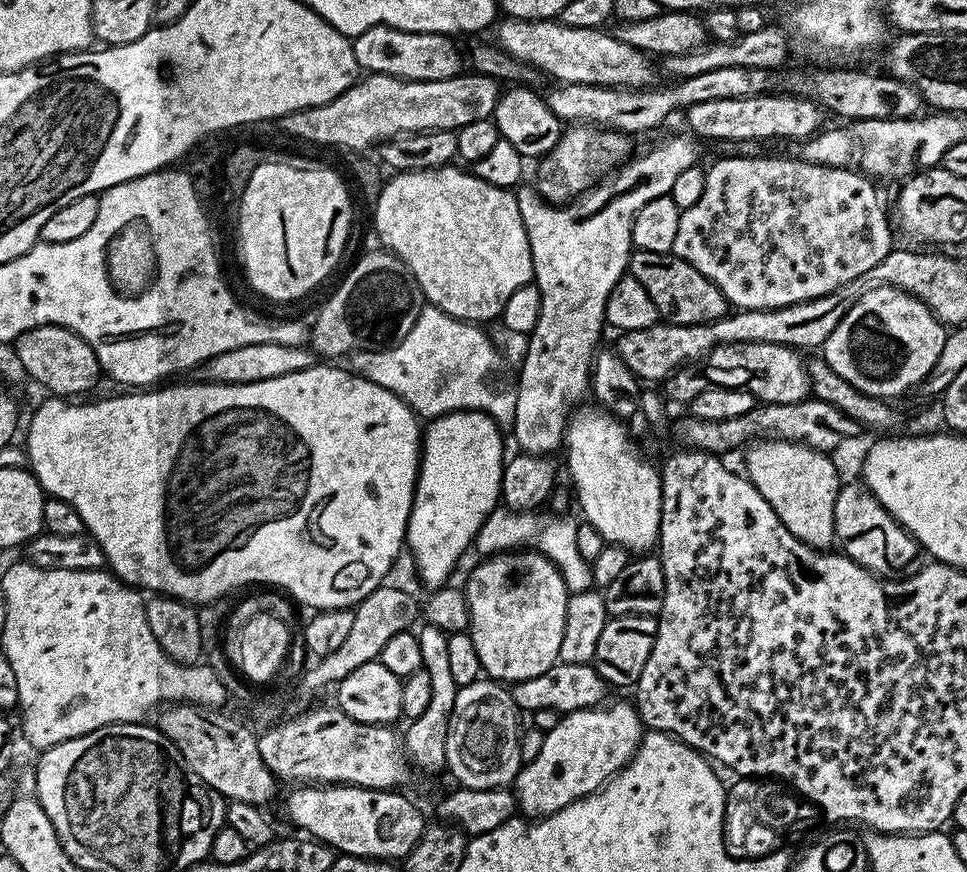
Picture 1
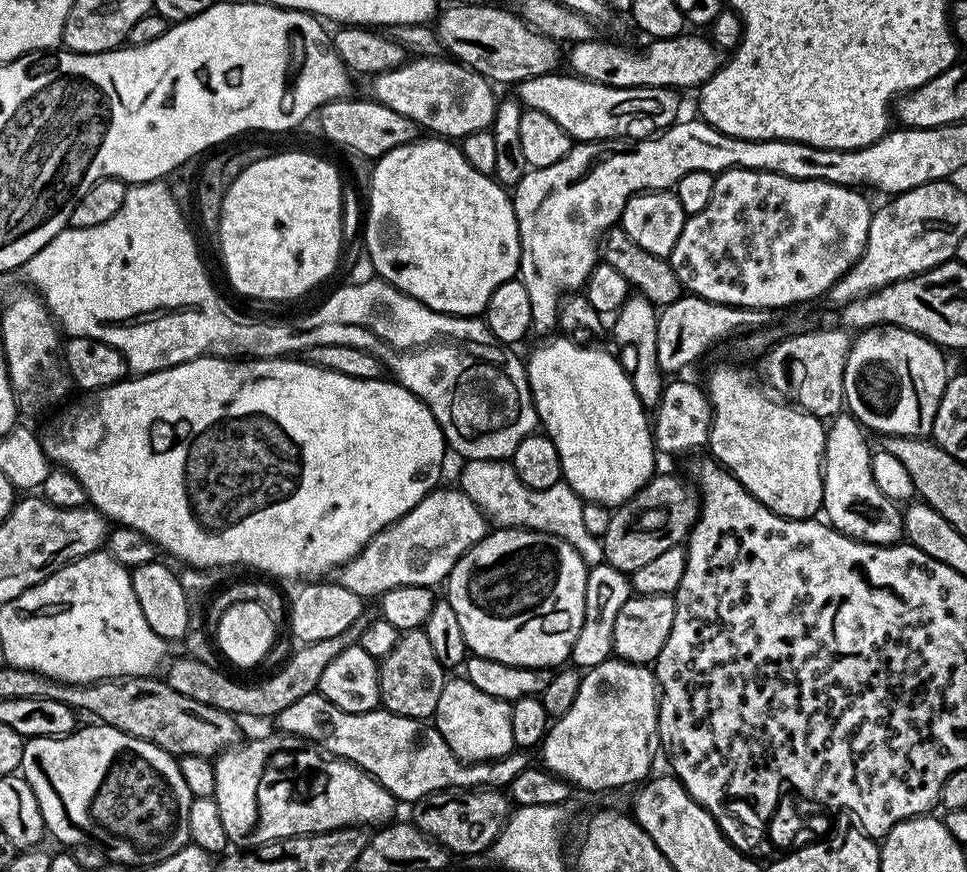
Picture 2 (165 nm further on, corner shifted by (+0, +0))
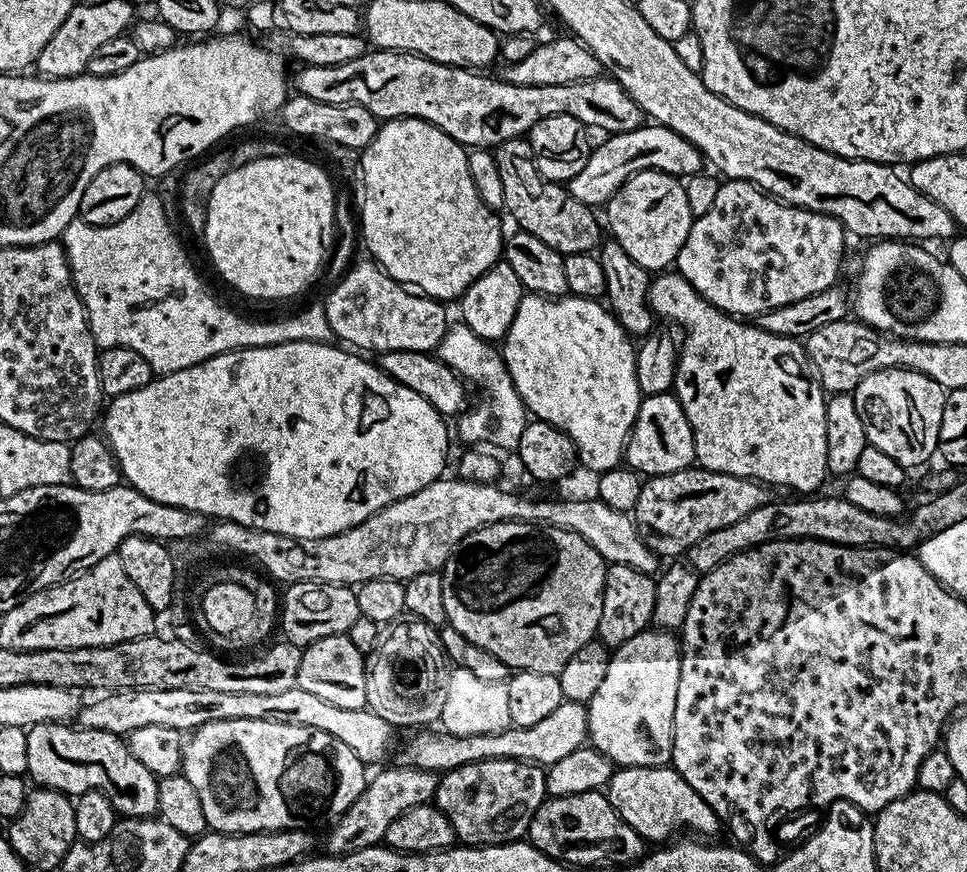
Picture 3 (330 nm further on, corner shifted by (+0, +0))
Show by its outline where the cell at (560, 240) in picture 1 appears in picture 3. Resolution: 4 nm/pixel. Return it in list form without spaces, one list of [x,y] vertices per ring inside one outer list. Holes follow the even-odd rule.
[[[648,122],[629,132],[609,135],[601,144],[599,141],[593,147],[586,166],[578,170],[573,180],[567,181],[566,187],[575,200],[589,206],[597,206],[596,204],[604,206],[634,174],[654,170],[677,178],[687,178],[695,176],[705,164],[706,161],[700,151],[686,138],[682,138],[674,130],[665,128],[663,124]]]

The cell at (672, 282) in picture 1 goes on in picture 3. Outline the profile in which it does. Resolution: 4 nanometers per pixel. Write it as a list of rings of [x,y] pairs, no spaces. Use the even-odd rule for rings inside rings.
[[[527,139],[508,140],[494,152],[498,170],[502,174],[504,208],[516,219],[515,227],[541,239],[561,256],[595,253],[602,243],[602,220],[595,216],[593,209],[568,193],[567,187],[544,179],[536,171],[536,159]]]

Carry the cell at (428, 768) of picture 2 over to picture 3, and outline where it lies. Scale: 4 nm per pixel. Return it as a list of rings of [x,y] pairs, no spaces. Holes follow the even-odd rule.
[[[565,702],[558,706],[547,718],[542,718],[529,728],[510,727],[497,736],[435,736],[428,730],[421,740],[416,740],[404,756],[413,768],[430,770],[443,774],[452,768],[457,768],[479,760],[528,760],[532,764],[547,766],[558,762],[558,758],[566,758],[566,754],[574,754],[574,750],[585,747],[588,736],[588,712],[583,703]]]

